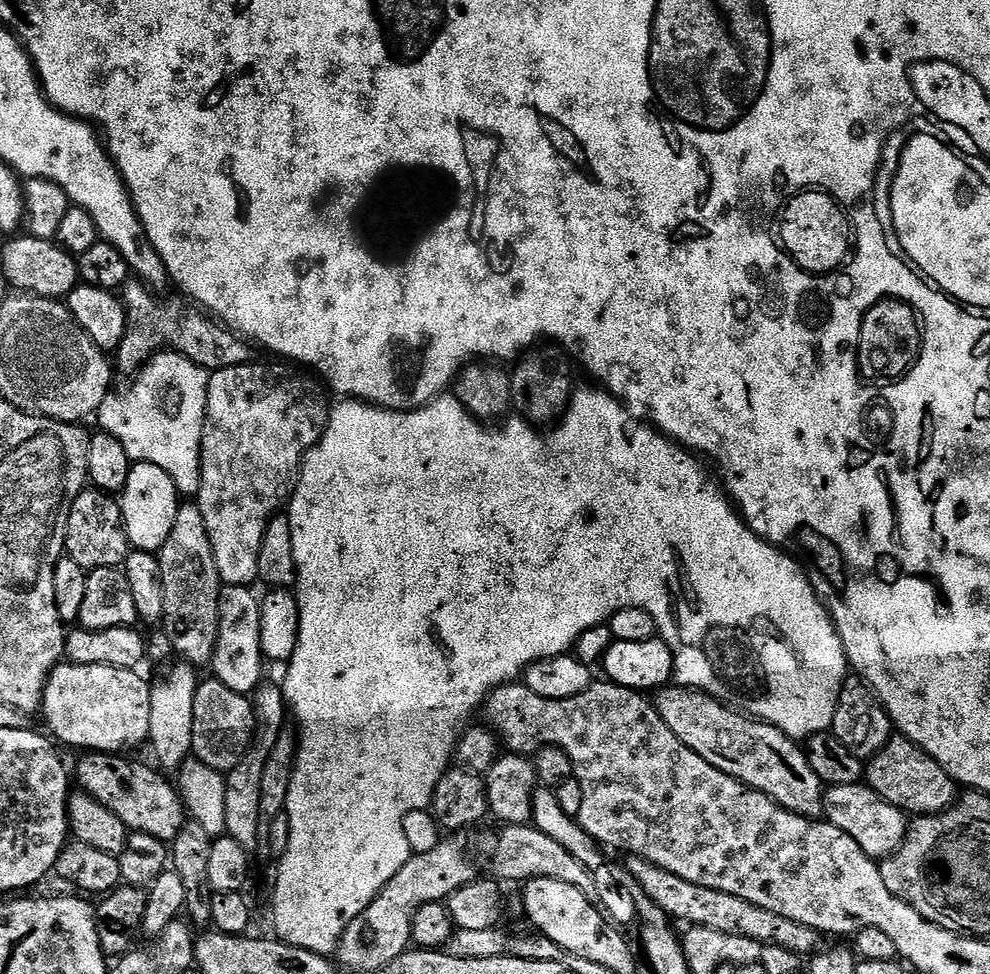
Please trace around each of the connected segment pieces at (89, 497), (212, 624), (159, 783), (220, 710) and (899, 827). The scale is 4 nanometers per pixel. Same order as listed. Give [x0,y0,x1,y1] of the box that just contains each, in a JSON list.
[[64,487,130,570],[158,503,222,666],[74,752,186,842],[192,679,256,774],[824,783,909,862]]

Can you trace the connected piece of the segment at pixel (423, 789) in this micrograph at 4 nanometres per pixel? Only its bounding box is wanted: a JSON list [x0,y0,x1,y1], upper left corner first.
[272,386,850,956]

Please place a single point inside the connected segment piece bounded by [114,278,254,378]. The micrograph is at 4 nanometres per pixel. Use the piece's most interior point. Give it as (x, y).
(154, 326)

